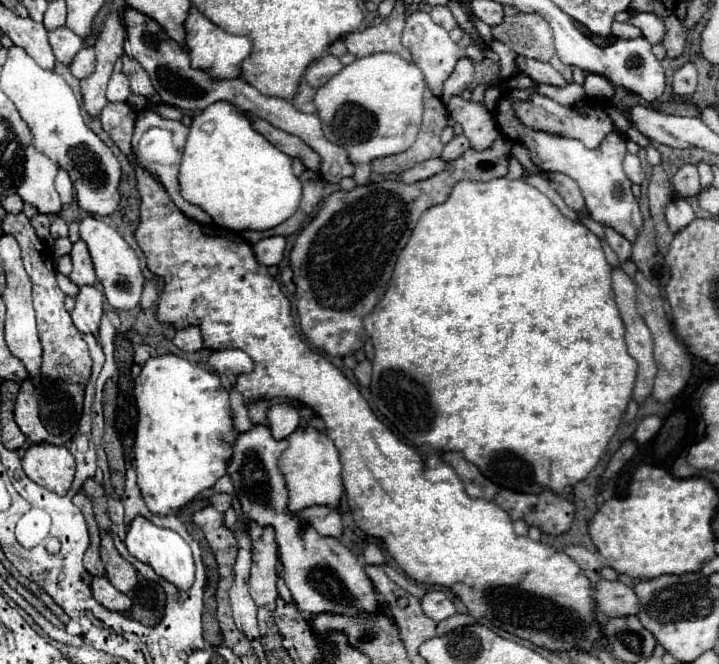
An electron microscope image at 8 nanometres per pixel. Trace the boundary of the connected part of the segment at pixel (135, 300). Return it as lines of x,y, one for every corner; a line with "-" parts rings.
85,217
81,223
81,239
87,243
89,253
93,257
93,265
95,265
95,273
103,283
103,291
105,297
111,305
115,305
115,309
133,309
139,305
141,301
141,291
143,291
143,273
141,273
141,263
137,253
129,247
129,243
115,231
111,229
105,221
101,221
99,217

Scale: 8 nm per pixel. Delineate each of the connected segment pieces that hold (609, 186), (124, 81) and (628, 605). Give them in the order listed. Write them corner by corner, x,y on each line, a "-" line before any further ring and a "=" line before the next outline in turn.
509,89
495,111
495,121
499,123
501,131
517,143
523,143
529,151
531,151
531,159
533,163
537,163
539,167
543,167
545,171
561,171
565,175
569,175
571,179
575,179
575,183
579,185
589,215
599,221
601,225
609,225
613,227
617,233
621,233
623,237
627,237
629,241
635,241
641,225
643,225
643,217
639,211
639,203
631,193
631,181
627,179
625,171
623,171
623,157
627,153
625,149
625,139
621,133
613,131
609,135
605,135
605,139
601,141
601,145
597,149
587,149
583,147
581,141
577,139
569,139
569,137
561,137
555,133
547,133
547,131
535,131
531,127
525,127
523,123
519,123
515,111
513,111
513,103
515,101
531,101
531,95
535,93
535,89
=
113,73
107,85
107,101
111,103
119,103
119,101
127,101
127,97
131,95
129,89
129,79
123,73
=
599,581
595,585
597,609
607,617
625,617
639,613
639,599
635,591
621,581

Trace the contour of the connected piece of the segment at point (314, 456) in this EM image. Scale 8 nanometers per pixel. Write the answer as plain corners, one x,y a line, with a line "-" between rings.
305,425
297,427
289,435
289,447
283,451
279,467
287,479
287,489
289,489
289,509
293,513
299,513
305,507
311,505
327,505
327,507
339,507
341,495
343,495
343,483
341,483
341,461
339,461
339,451
333,445
333,441

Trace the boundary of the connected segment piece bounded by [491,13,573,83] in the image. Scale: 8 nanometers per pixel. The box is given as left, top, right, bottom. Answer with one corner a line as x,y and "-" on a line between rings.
517,13
505,17
503,23
491,27
491,33
497,41
515,47
515,53
525,55
529,59
551,63
565,79
571,81
571,67
561,63
555,55
553,33
549,23
535,13

